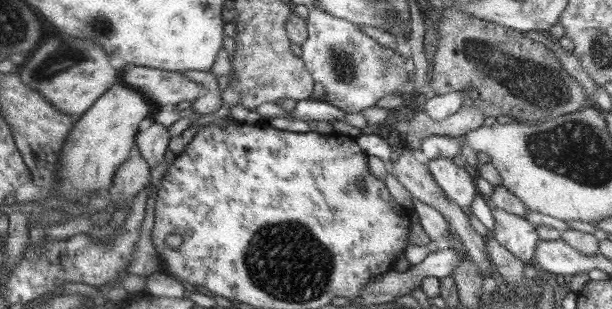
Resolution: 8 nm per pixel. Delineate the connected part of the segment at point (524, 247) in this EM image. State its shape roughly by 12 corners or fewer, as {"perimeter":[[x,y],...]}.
{"perimeter":[[492,208],[497,242],[524,263],[540,241],[524,217]]}

